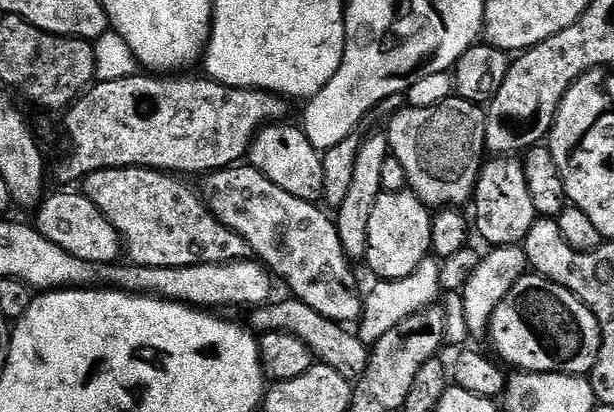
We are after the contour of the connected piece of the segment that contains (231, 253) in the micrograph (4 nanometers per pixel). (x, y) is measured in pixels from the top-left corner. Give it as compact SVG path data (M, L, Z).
M117 167L116 169L108 169L107 171L94 171L91 175L87 175L84 180L84 193L92 202L98 206L100 213L104 213L104 217L108 217L108 221L114 228L118 230L118 236L122 238L125 254L128 256L129 262L136 265L160 265L161 267L187 267L188 265L208 265L209 263L237 263L240 259L251 258L252 252L248 241L244 241L244 237L240 237L235 231L230 231L222 224L217 216L210 211L210 208L203 196L198 195L189 187L185 178L179 177L177 174L169 171L155 171L152 167Z

